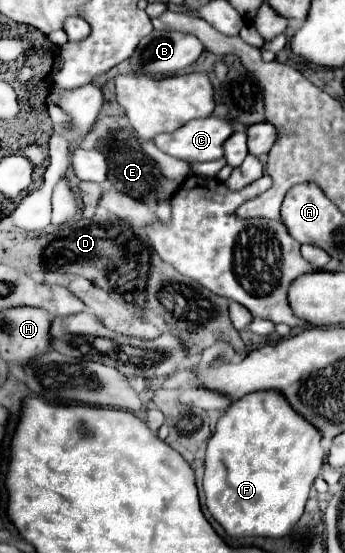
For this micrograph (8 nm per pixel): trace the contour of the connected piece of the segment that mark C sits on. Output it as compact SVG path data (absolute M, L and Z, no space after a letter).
M205 117L191 119L175 133L155 135L155 145L183 161L213 161L223 157L223 143L233 135L227 119Z

